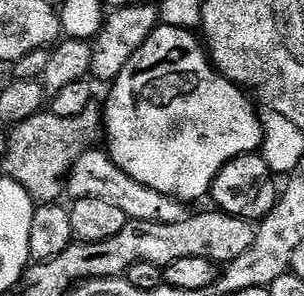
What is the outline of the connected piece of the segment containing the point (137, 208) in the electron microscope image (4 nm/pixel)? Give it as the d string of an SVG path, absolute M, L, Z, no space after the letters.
M98 147L89 149L87 153L85 153L84 155L80 155L80 159L77 161L77 163L75 163L74 168L70 170L68 174L68 193L71 193L72 195L71 198L77 199L79 197L91 197L92 199L104 199L108 203L112 203L114 204L114 206L120 207L120 211L124 211L127 215L127 218L129 218L129 220L132 221L155 221L156 223L180 223L181 221L183 221L185 217L188 216L187 206L183 204L183 202L179 201L178 198L169 197L168 195L164 195L160 191L156 191L155 189L149 189L146 185L141 185L139 184L138 181L132 180L131 177L129 177L129 175L127 175L125 171L123 171L123 169L120 168L120 166L118 166L116 162L111 159L109 152L102 150L101 153L100 150L101 148Z

